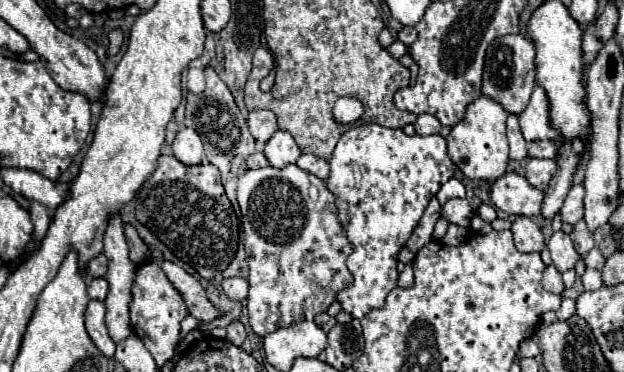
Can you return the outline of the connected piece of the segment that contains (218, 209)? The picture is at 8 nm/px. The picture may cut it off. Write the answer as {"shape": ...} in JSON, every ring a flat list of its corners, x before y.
{"shape":[[173,154,161,156,153,176,139,190,135,212,177,258,191,264,205,280,223,272,237,252,239,220,225,196,219,170,209,162,185,166]]}

